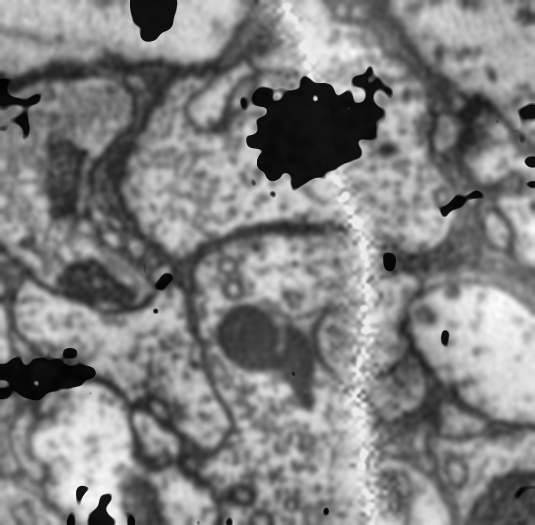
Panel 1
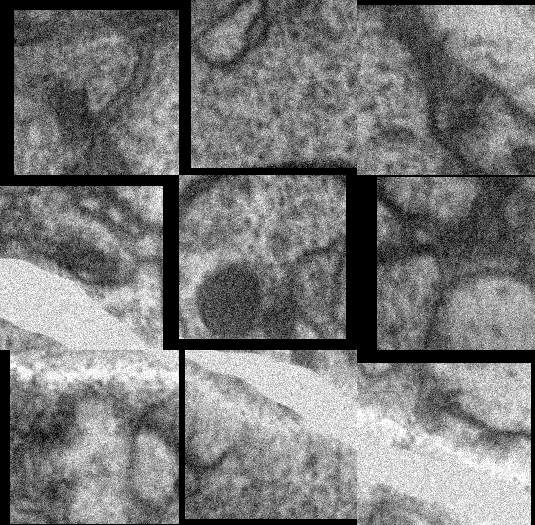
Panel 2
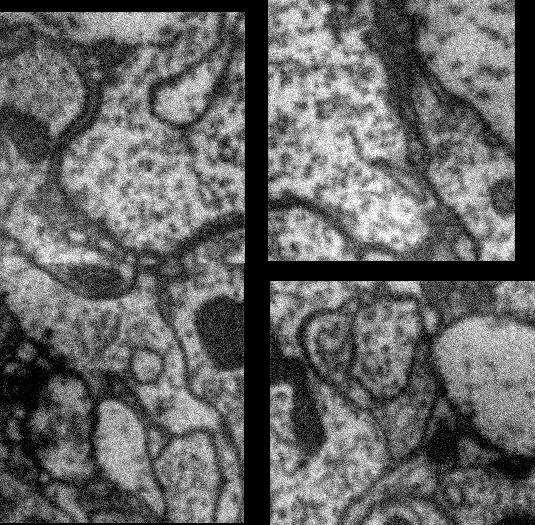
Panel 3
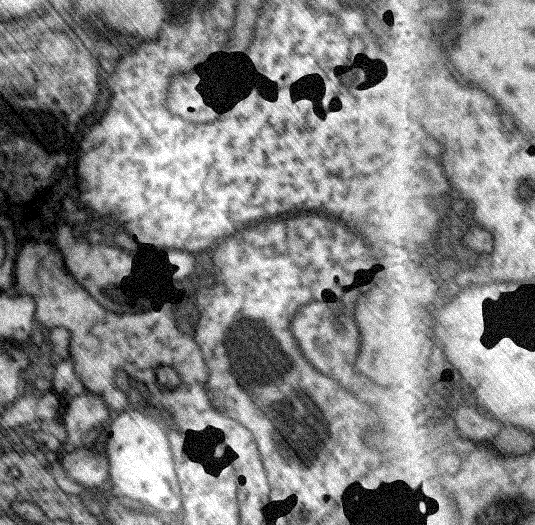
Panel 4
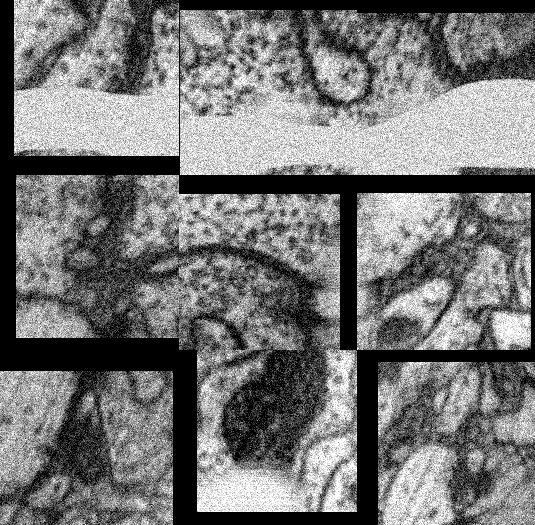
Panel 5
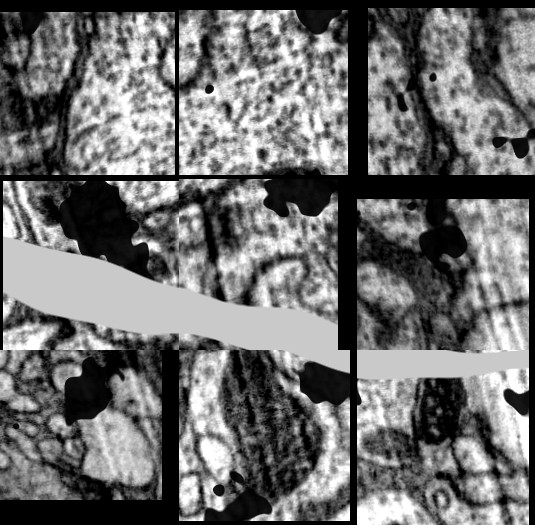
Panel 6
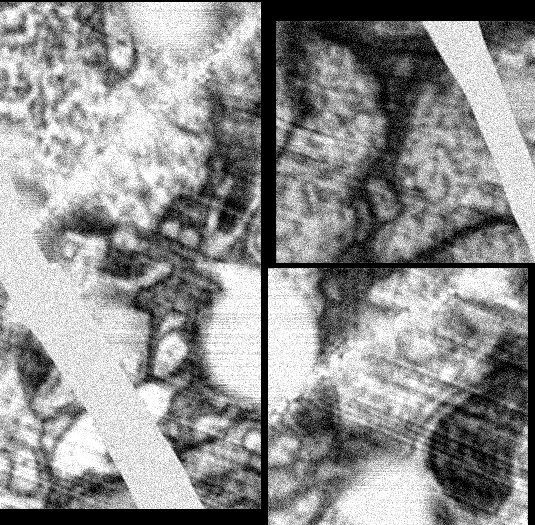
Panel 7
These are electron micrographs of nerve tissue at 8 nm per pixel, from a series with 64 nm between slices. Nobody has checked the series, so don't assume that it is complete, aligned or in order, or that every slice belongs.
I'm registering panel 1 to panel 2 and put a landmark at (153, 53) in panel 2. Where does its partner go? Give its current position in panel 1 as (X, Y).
(137, 99)

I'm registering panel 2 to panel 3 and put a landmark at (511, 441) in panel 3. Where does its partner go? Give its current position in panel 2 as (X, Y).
(499, 418)

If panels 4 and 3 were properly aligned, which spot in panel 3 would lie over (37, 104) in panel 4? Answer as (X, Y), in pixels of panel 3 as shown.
(14, 105)

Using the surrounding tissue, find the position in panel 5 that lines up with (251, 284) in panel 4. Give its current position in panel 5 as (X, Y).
(267, 314)

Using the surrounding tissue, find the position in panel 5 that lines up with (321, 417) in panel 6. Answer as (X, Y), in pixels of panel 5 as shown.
(221, 395)

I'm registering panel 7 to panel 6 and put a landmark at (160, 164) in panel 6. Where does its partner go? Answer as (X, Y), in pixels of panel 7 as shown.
(117, 175)

